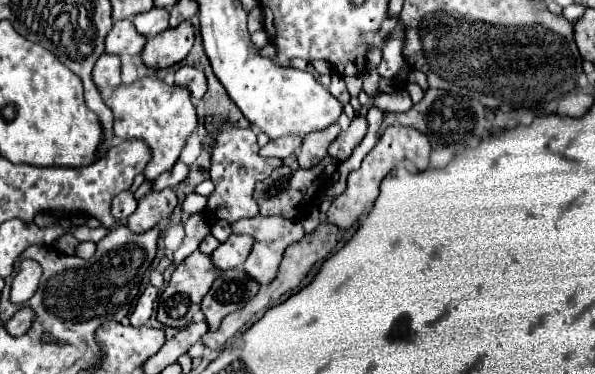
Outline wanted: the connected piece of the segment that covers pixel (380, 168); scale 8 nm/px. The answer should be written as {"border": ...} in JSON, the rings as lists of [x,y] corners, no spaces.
{"border":[[[399,123],[387,127],[385,133],[379,137],[377,145],[365,155],[361,167],[349,173],[349,177],[347,177],[347,189],[333,199],[333,203],[331,203],[329,211],[327,211],[327,221],[335,223],[341,229],[351,227],[355,221],[359,221],[365,215],[365,211],[369,209],[369,205],[373,207],[373,203],[375,203],[375,199],[379,195],[379,185],[381,185],[383,177],[397,163],[411,161],[417,171],[425,171],[429,167],[429,151],[431,151],[429,139],[421,131],[415,131],[413,127],[403,127]]]}

